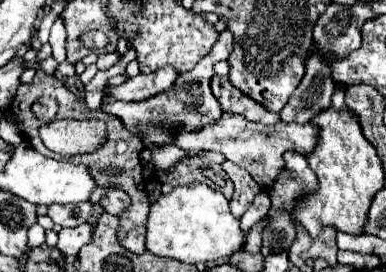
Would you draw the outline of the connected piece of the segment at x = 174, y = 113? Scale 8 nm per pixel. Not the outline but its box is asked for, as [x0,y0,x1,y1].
[101,30,233,146]

